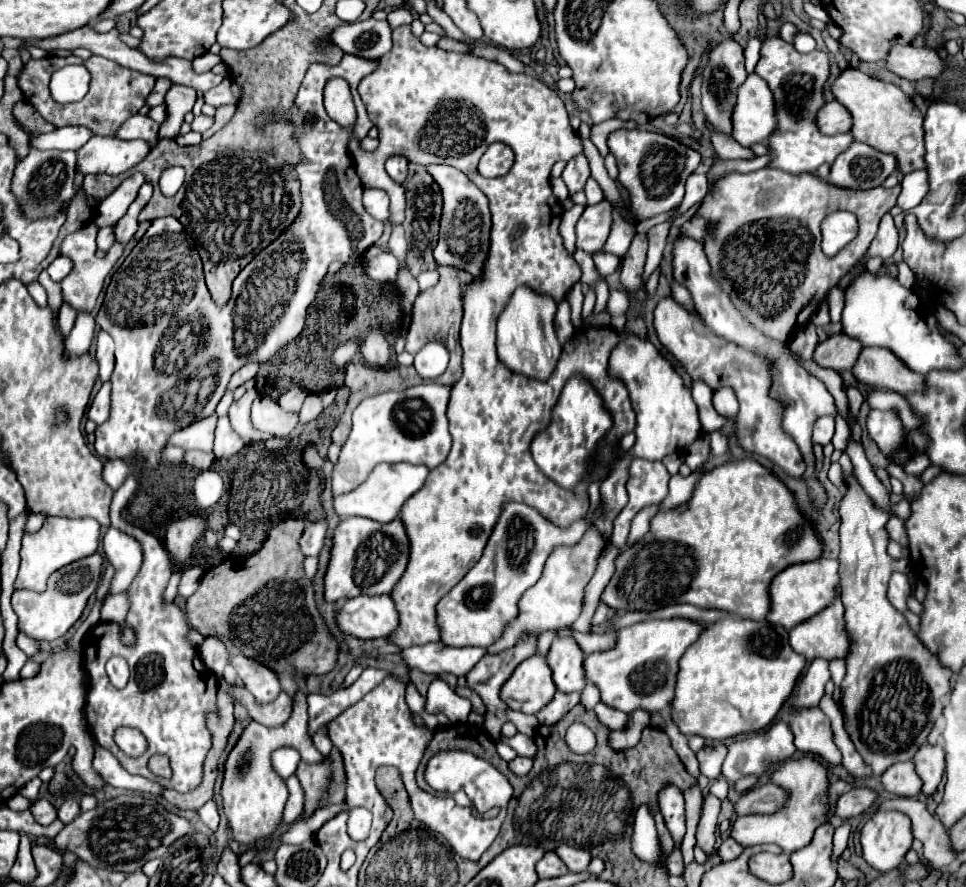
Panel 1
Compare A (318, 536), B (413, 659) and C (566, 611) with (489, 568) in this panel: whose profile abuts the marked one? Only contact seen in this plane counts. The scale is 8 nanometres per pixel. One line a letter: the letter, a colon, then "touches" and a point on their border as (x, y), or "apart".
A: apart
B: touches (461, 646)
C: touches (535, 583)

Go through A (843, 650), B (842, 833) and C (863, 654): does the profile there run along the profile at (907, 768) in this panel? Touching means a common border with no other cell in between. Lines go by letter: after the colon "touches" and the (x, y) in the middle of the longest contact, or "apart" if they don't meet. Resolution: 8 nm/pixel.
A: apart
B: apart
C: touches (894, 763)

